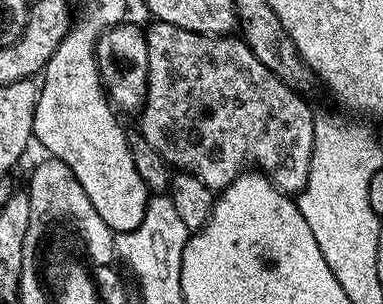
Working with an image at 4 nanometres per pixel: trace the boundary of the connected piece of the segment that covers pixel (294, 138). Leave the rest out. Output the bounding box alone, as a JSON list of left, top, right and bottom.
[139,21,315,196]

